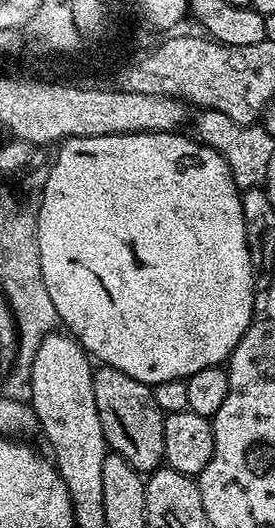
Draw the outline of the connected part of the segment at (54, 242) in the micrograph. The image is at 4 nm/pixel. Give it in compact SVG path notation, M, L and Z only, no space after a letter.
M182 134L178 140L115 140L112 136L72 136L70 140L64 141L56 149L56 151L58 150L57 157L54 158L53 164L50 163L48 165L49 177L47 178L45 187L40 189L39 192L39 197L41 196L41 208L38 207L36 209L37 237L39 238L39 266L43 266L43 282L47 282L47 294L51 294L51 302L55 302L58 321L64 327L65 324L69 327L66 328L68 335L72 336L94 361L111 366L115 370L123 370L123 374L127 374L131 378L135 378L139 382L150 386L159 382L171 382L172 380L186 381L191 374L199 374L199 370L207 370L208 368L224 365L235 350L235 346L239 346L239 338L243 338L243 334L255 319L255 313L253 313L253 283L255 283L255 277L251 270L251 258L247 254L247 234L243 230L242 189L238 188L234 182L227 161L215 149L207 149L205 154L197 160L195 147L189 148L189 143L193 139L194 137L189 134Z

